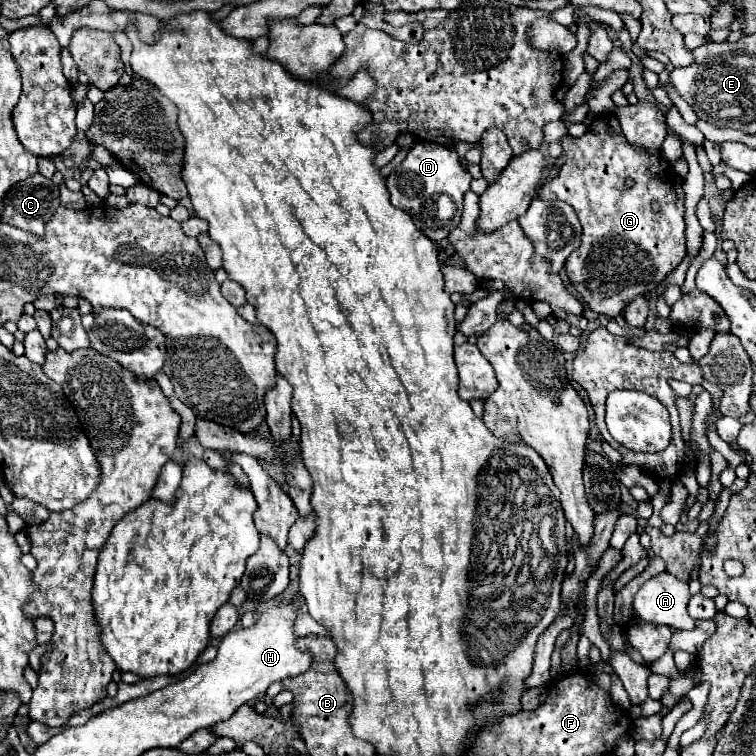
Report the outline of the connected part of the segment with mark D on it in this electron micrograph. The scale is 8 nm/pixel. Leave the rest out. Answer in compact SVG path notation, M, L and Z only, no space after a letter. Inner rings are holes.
M418 143L410 149L410 153L402 161L402 165L388 175L386 185L388 185L390 197L392 197L392 205L408 211L414 217L416 227L428 239L432 239L434 243L440 243L442 239L448 237L448 233L458 225L458 221L462 217L462 197L470 189L470 181L472 181L472 177L462 169L462 165L458 161L458 153L454 149L436 145L436 143ZM440 195L448 195L456 203L456 213L450 221L440 221L440 217L438 217L436 199Z

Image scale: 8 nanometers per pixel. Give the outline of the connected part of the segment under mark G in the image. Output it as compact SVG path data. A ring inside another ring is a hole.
M600 113L594 117L592 125L586 129L582 137L564 135L562 139L566 163L560 167L558 177L548 179L540 189L540 199L560 199L570 203L578 219L582 223L582 245L570 259L566 259L566 273L582 299L590 305L594 313L606 317L618 317L626 303L634 299L634 295L650 293L656 285L676 267L686 255L686 239L684 239L684 191L682 177L678 177L670 163L654 159L638 151L636 147L628 147L626 137L620 131L620 123L614 113ZM632 177L636 181L634 187L624 187L624 179ZM658 201L660 211L654 213L650 203Z

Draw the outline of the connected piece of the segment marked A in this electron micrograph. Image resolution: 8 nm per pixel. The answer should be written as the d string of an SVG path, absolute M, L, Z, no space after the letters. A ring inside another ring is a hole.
M658 573L654 577L650 577L634 595L634 613L648 621L648 623L658 623L658 625L668 625L674 631L682 631L682 629L694 629L696 621L688 615L686 605L688 605L688 583L678 581L674 575L670 573Z

